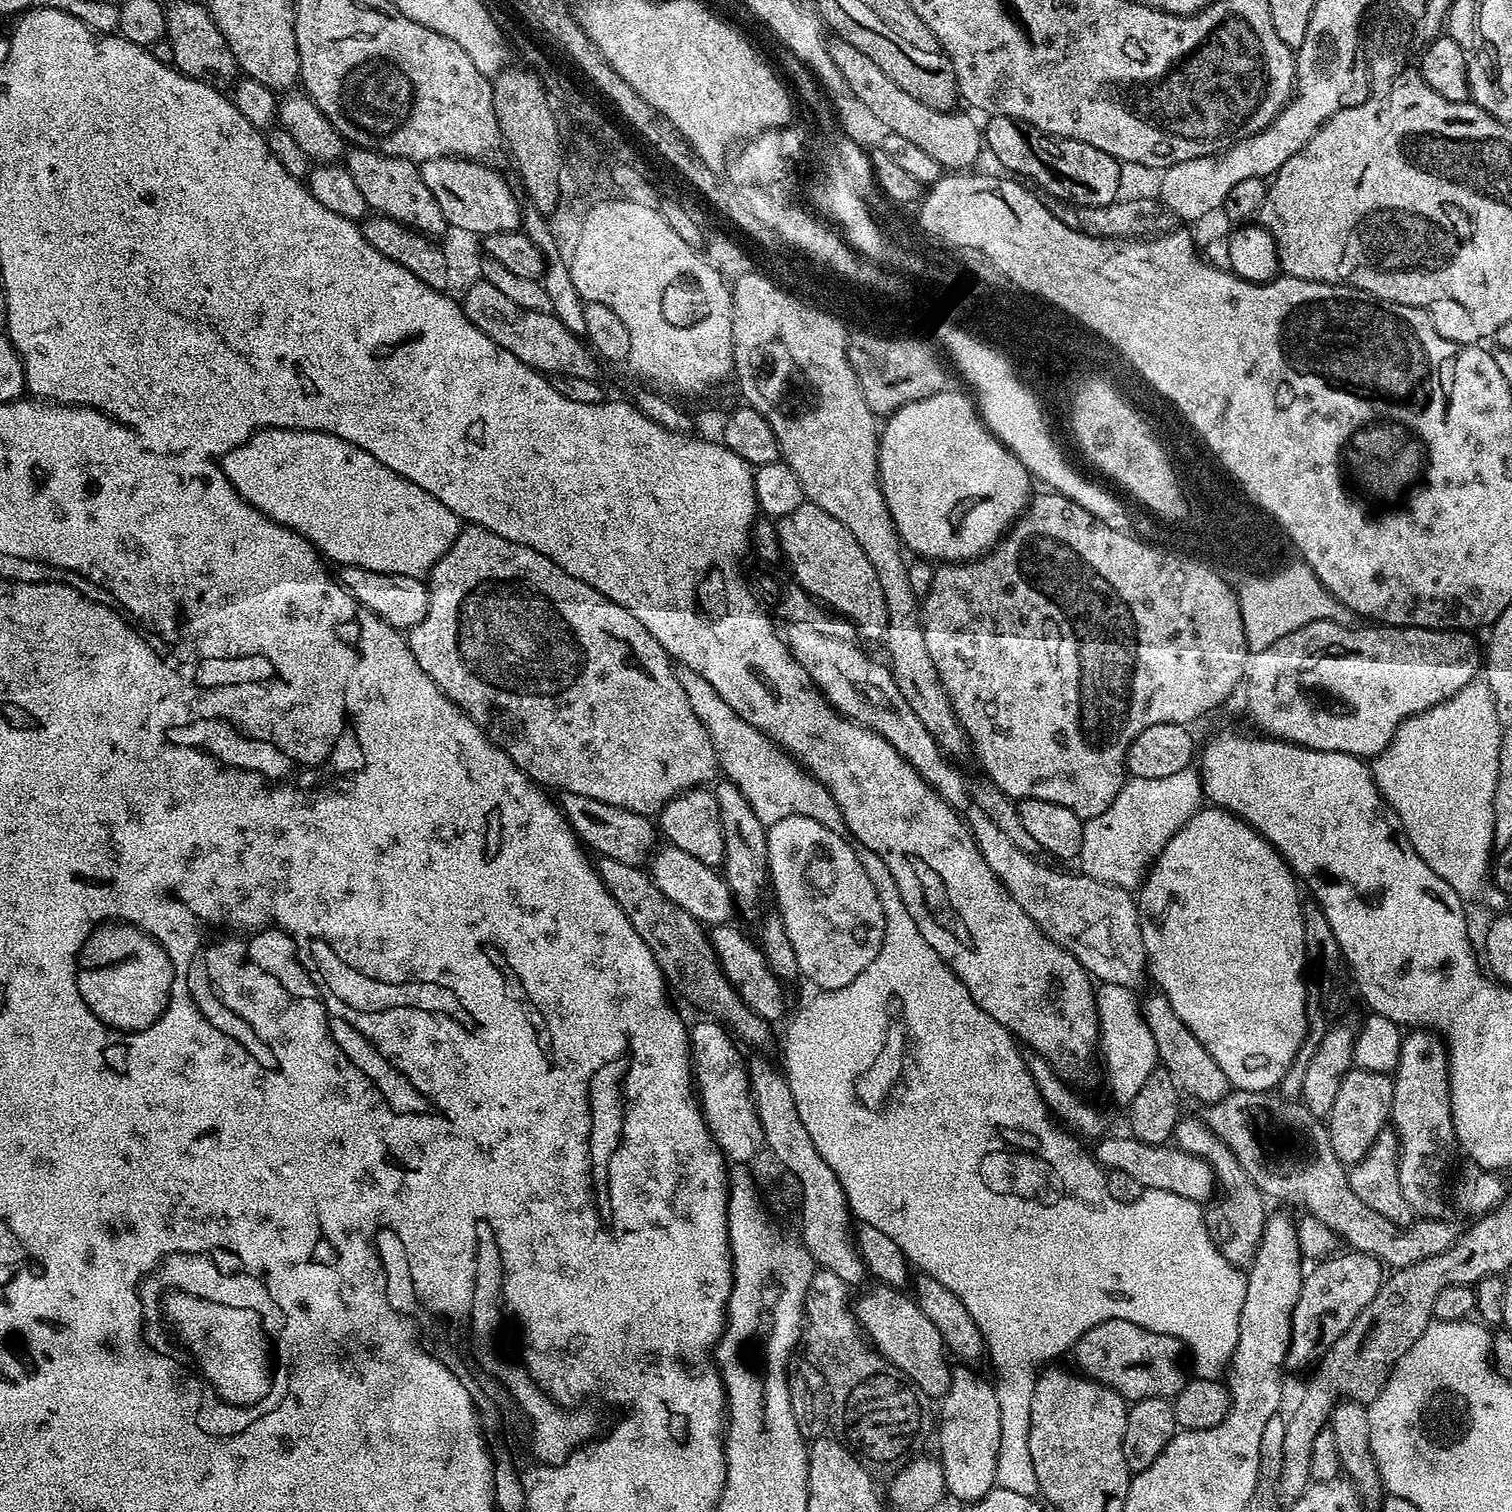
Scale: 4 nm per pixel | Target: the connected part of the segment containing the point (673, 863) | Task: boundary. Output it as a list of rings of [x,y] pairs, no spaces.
[[[671,846],[661,847],[651,857],[650,875],[653,882],[670,898],[670,902],[678,902],[682,910],[690,910],[694,918],[705,926],[727,924],[733,919],[734,913],[729,910],[730,901],[734,899],[730,886],[724,881],[723,875],[713,865],[698,862],[694,854],[686,854],[686,850]]]

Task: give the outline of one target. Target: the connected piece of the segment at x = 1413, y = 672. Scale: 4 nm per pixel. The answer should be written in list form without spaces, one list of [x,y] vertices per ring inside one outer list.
[[[1315,620],[1302,630],[1294,630],[1294,634],[1286,634],[1286,638],[1278,638],[1265,648],[1251,653],[1248,670],[1246,673],[1246,688],[1248,684],[1248,703],[1246,704],[1247,715],[1253,712],[1300,712],[1300,728],[1340,728],[1340,752],[1359,756],[1361,758],[1374,758],[1394,738],[1398,726],[1407,716],[1413,716],[1419,712],[1430,710],[1438,706],[1446,698],[1450,698],[1462,690],[1462,686],[1477,679],[1479,670],[1482,668],[1482,648],[1476,645],[1476,640],[1471,631],[1453,630],[1451,628],[1398,628],[1395,626],[1368,626],[1372,628],[1356,628],[1340,623],[1339,620]]]

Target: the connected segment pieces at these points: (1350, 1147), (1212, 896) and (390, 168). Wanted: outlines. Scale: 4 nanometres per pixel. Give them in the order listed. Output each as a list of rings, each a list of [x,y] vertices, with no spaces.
[[[1357,1066],[1346,1074],[1346,1078],[1342,1078],[1338,1098],[1334,1098],[1334,1106],[1326,1117],[1326,1138],[1332,1152],[1345,1166],[1359,1162],[1372,1148],[1374,1138],[1378,1138],[1380,1131],[1389,1123],[1392,1115],[1392,1081],[1391,1075]]]
[[[1215,806],[1201,807],[1200,811],[1193,814],[1190,819],[1183,824],[1179,830],[1170,838],[1170,842],[1162,850],[1162,854],[1156,860],[1156,863],[1148,869],[1148,876],[1144,879],[1142,887],[1138,892],[1138,907],[1140,910],[1140,929],[1142,930],[1142,942],[1144,949],[1148,955],[1148,963],[1150,965],[1150,976],[1154,981],[1160,983],[1159,991],[1164,993],[1172,1004],[1174,1010],[1177,1011],[1179,1018],[1193,1032],[1198,1042],[1202,1044],[1214,1058],[1214,1062],[1218,1062],[1218,1066],[1222,1066],[1222,1070],[1226,1070],[1226,1078],[1230,1078],[1233,1089],[1241,1092],[1267,1092],[1275,1089],[1283,1081],[1285,1074],[1290,1070],[1290,1066],[1294,1062],[1294,1058],[1298,1054],[1298,1050],[1302,1046],[1302,1042],[1308,1037],[1308,986],[1306,983],[1306,930],[1304,929],[1304,904],[1300,900],[1300,888],[1297,877],[1291,868],[1284,861],[1283,856],[1273,848],[1269,840],[1265,840],[1261,833],[1256,832],[1246,821],[1235,816],[1232,812],[1226,812],[1223,808]]]
[[[352,146],[346,152],[346,167],[358,190],[362,190],[362,198],[366,198],[369,209],[377,210],[429,238],[440,238],[443,234],[446,221],[442,210],[438,202],[434,202],[430,186],[426,186],[419,167],[413,161],[404,160],[401,156],[388,156],[373,148]]]

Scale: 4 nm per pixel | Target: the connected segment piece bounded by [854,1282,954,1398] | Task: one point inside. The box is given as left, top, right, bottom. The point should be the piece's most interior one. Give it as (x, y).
(896, 1327)

